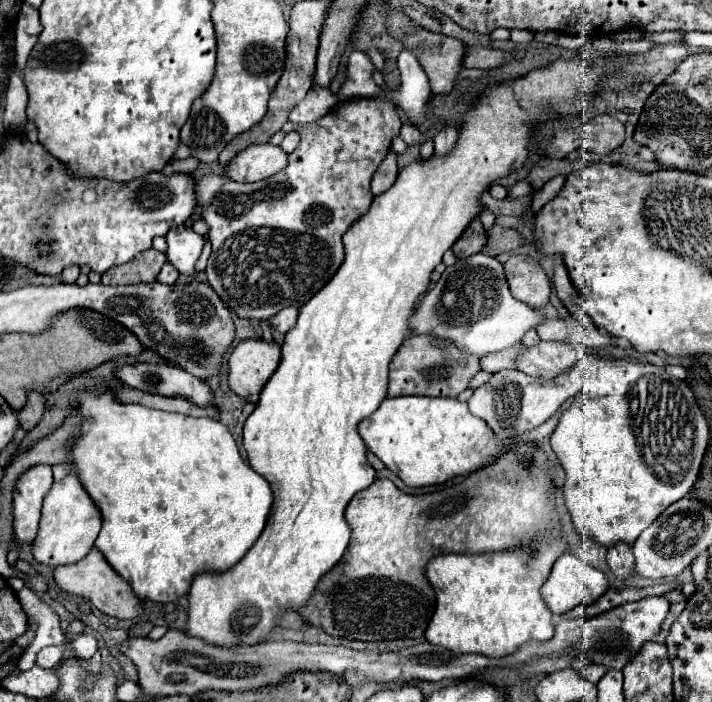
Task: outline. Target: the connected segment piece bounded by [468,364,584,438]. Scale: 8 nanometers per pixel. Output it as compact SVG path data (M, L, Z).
M576 364L574 368L558 374L556 378L542 378L542 376L528 376L520 370L500 370L492 374L492 378L478 386L468 400L468 408L474 416L486 420L490 428L498 434L498 438L516 436L520 432L532 430L544 424L550 416L558 412L558 408L580 392L584 384L584 368Z

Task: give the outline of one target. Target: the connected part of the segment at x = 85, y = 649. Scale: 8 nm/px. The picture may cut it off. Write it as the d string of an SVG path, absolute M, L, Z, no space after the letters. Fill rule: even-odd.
M78 634L76 638L68 640L66 646L78 658L92 658L96 652L96 638L92 634Z

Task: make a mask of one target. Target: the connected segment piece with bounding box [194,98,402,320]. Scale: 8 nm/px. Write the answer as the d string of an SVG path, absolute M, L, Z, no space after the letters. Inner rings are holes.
M352 98L352 100L344 100L340 104L336 104L332 108L330 114L326 114L324 118L312 122L312 124L304 124L298 132L302 134L302 142L300 146L290 154L288 158L288 164L284 170L280 170L278 174L266 178L266 180L260 180L260 182L254 182L254 184L240 184L240 182L234 182L230 180L228 176L202 176L194 188L194 196L196 196L196 204L202 208L202 220L208 224L208 238L212 242L212 254L208 258L208 266L206 266L206 276L208 276L208 282L210 286L218 292L220 298L224 298L224 304L240 318L248 318L248 320L270 320L276 312L280 312L282 308L286 306L302 306L306 304L318 290L322 290L330 278L338 272L338 268L342 266L344 262L344 242L342 242L342 236L346 234L346 230L358 220L362 218L374 196L370 192L370 180L372 180L372 174L376 172L376 168L380 166L380 162L386 158L386 154L390 152L390 146L392 146L392 140L400 134L400 128L402 128L402 120L400 116L396 114L396 108L390 104L390 102L380 102L380 100L374 100L374 98Z

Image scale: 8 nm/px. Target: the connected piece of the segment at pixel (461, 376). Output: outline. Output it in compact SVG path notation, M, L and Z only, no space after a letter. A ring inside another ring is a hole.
M434 336L406 338L390 362L390 386L388 396L450 396L456 398L468 388L468 380L480 372L478 358L460 352L452 342L438 340Z

